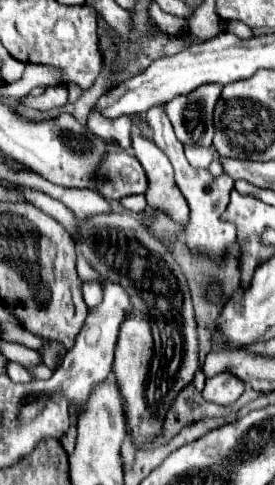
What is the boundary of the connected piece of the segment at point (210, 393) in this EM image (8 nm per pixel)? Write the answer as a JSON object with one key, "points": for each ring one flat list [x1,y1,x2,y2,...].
{"points":[[216,374,214,378,206,378,206,386,202,390,202,396,208,402,216,404,232,404,242,392,244,392,244,382,238,382,234,374]]}

